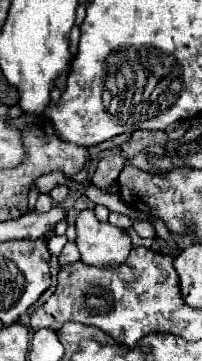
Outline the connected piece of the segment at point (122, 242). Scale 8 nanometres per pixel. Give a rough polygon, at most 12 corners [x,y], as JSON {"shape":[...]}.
{"shape":[[90,209],[76,217],[82,261],[116,267],[132,241],[126,231],[100,223]]}

